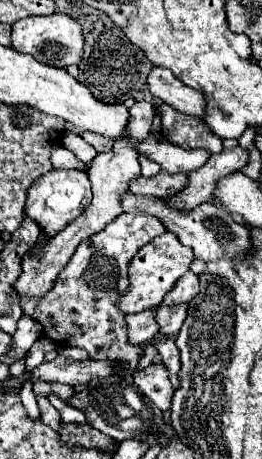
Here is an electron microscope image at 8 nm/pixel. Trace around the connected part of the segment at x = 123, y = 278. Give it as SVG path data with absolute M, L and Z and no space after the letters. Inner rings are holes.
M121 213L111 221L103 231L95 233L87 241L81 241L65 269L61 269L55 285L43 297L21 297L23 315L33 317L43 325L45 337L57 345L81 347L89 353L91 359L109 359L109 361L127 361L125 373L131 373L139 359L143 357L141 347L127 343L127 325L125 317L117 309L117 299L127 291L127 267L135 253L163 235L165 227L151 215L145 213Z

